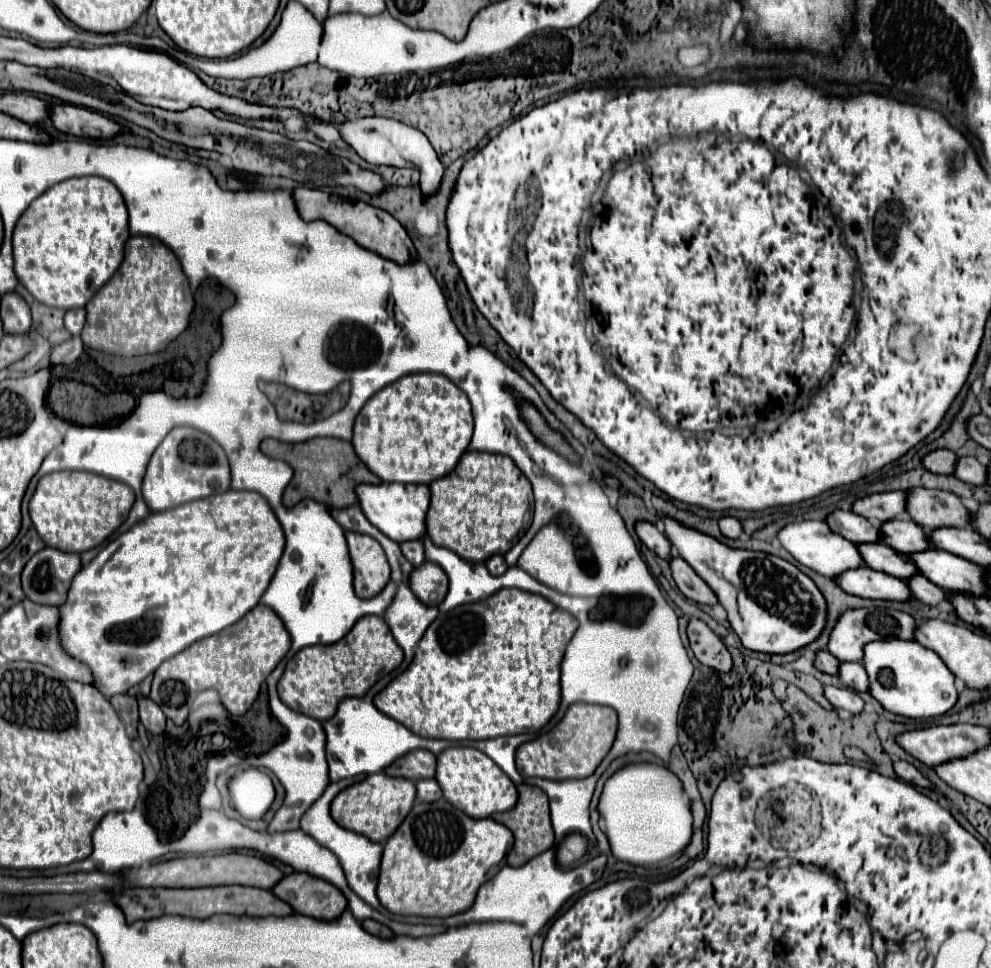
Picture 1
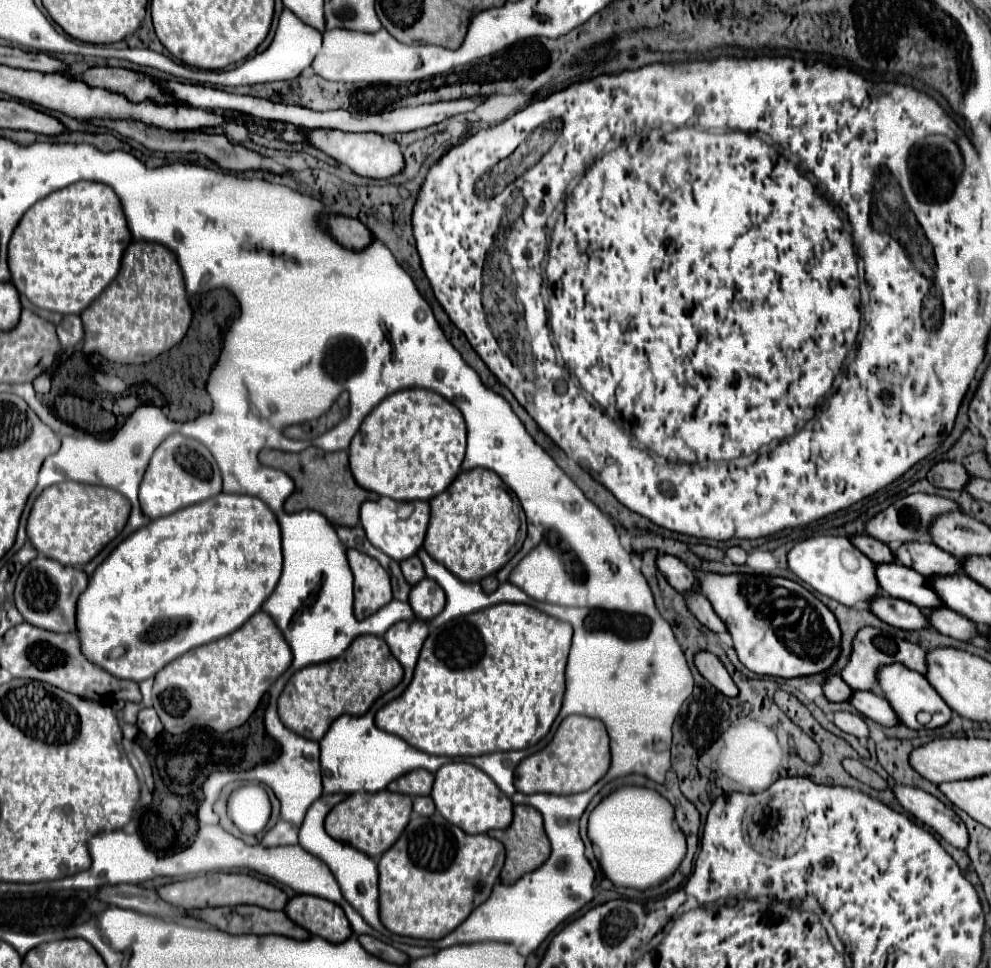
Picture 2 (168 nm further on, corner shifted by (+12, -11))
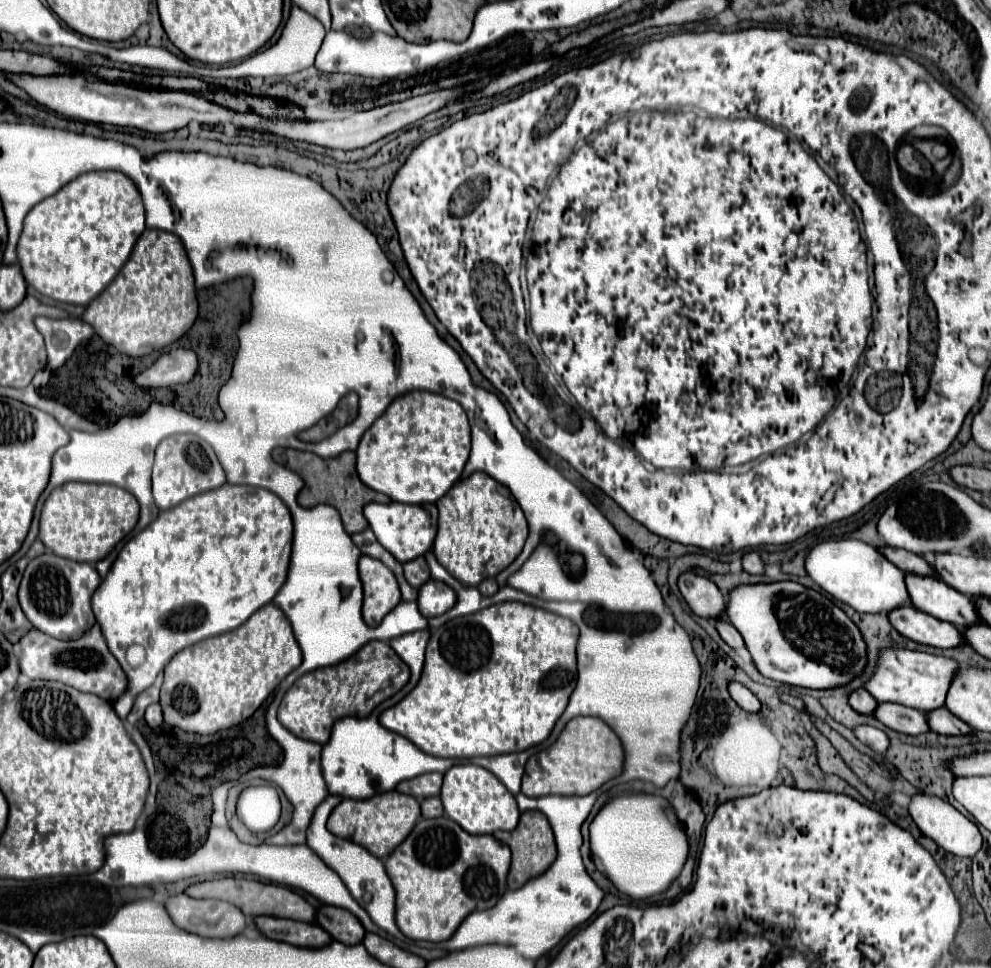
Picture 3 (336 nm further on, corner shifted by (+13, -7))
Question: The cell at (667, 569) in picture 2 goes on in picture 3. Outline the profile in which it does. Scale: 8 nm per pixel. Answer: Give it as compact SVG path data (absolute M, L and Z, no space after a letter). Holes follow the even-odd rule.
M683 573L679 577L679 591L689 603L691 611L705 619L723 619L725 617L725 597L719 587L707 577L693 573Z

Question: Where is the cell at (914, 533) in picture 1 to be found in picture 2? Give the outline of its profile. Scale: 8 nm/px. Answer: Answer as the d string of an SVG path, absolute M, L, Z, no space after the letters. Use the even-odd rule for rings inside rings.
M918 541L904 543L902 547L894 549L894 557L902 565L906 565L926 577L962 573L960 559L946 551L940 551L934 543L918 543Z

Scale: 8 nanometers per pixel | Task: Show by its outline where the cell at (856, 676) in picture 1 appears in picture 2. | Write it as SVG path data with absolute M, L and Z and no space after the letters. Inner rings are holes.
M852 691L850 705L854 705L862 715L874 719L880 725L886 725L886 727L898 725L898 719L896 719L892 707L888 705L888 701L880 693L872 693L872 691Z

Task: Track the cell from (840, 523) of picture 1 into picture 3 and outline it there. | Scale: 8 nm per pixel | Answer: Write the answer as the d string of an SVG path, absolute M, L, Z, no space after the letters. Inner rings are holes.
M885 547L885 549L881 549L881 553L891 563L895 563L899 569L903 569L905 573L913 573L913 575L921 575L921 577L937 577L931 563L921 555L909 553L905 549L893 549L893 547Z

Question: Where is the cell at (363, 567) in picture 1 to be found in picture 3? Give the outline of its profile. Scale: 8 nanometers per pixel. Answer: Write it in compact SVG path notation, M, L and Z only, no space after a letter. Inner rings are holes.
M373 557L359 559L359 575L365 589L363 619L369 627L377 627L383 617L401 601L401 591L395 575Z

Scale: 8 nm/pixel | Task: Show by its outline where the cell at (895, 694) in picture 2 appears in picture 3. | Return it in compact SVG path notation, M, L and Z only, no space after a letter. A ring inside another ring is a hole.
M945 707L927 713L927 719L929 719L931 731L941 733L941 735L971 735L973 733L969 725L965 725L961 719L951 715Z

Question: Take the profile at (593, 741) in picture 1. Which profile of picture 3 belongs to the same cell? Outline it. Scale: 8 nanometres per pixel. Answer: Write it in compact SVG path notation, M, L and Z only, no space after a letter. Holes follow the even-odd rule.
M575 717L549 749L529 757L521 791L527 797L589 795L609 779L623 773L623 759L623 745L609 725L597 717Z

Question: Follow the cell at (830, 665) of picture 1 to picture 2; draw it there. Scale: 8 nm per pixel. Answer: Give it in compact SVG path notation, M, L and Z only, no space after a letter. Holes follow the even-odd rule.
M828 675L822 689L830 701L848 701L852 693L852 689L842 681L840 675Z

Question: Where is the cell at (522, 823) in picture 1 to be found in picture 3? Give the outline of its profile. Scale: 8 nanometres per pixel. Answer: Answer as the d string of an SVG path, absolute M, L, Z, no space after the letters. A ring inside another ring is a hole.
M525 811L519 819L517 829L513 831L497 831L495 837L509 845L511 853L513 853L513 863L511 863L511 871L507 877L507 885L509 889L519 889L525 885L525 881L539 877L541 873L545 873L553 861L557 859L557 847L555 847L555 839L553 839L553 831L551 825L547 821L547 817L539 811Z

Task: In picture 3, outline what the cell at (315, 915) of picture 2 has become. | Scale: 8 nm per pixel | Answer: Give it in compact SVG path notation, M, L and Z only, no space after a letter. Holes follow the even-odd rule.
M321 907L317 911L317 923L339 943L345 943L345 945L357 945L363 941L365 937L365 929L361 925L361 921L345 911L345 909L339 909L339 907Z

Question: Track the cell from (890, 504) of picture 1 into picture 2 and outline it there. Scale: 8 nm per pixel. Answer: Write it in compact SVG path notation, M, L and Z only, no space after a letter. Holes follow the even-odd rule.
M914 493L914 495L908 495L904 499L898 499L888 509L876 513L866 523L866 533L870 537L886 543L888 547L896 547L896 545L902 545L906 541L930 541L930 537L928 537L930 519L944 513L944 511L952 511L952 509L958 509L958 505L954 501L950 501L950 499L944 499L944 497L938 497L938 495Z

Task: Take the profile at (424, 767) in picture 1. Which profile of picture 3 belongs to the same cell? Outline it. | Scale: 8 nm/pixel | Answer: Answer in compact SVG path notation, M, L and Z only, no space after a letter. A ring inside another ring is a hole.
M425 773L419 775L415 779L403 781L397 785L397 791L413 795L415 799L427 799L427 797L437 797L441 793L441 783L443 783L443 775L441 773Z

